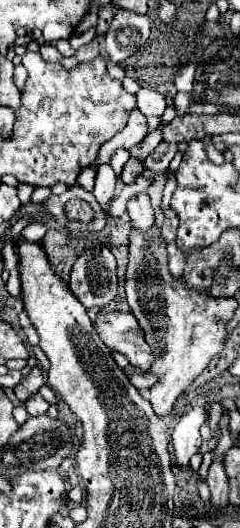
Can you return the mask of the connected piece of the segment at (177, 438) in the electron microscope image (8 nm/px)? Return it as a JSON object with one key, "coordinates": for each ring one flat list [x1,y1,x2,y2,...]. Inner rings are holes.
{"coordinates":[[191,408,181,416,173,428,171,443,175,446,177,464,187,466,189,458,199,452,199,446,201,446,199,428,203,422,205,422,205,410,203,408]]}

